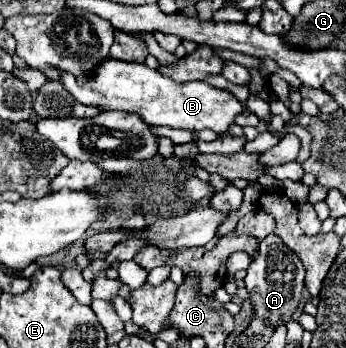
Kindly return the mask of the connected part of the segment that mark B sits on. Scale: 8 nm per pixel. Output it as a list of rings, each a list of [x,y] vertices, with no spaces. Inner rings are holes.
[[[104,59],[80,85],[70,73],[60,73],[58,83],[84,105],[98,105],[106,111],[126,111],[144,117],[148,125],[168,125],[190,131],[212,129],[218,135],[234,123],[234,117],[242,113],[244,105],[228,91],[216,89],[204,81],[176,83],[158,69],[150,69],[144,63],[126,63],[120,59]]]

